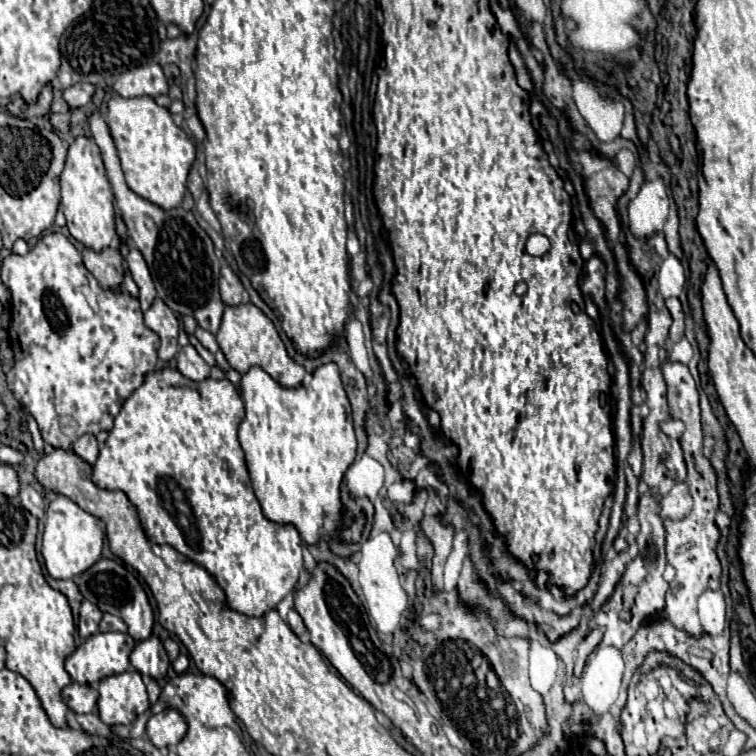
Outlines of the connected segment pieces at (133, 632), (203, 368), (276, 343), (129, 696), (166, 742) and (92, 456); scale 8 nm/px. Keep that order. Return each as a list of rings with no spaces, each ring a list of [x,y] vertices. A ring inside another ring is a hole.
[[[102,558],[98,564],[88,568],[84,574],[76,576],[74,582],[78,584],[82,596],[88,602],[94,602],[102,612],[110,612],[110,614],[122,618],[128,626],[128,634],[134,640],[146,640],[146,636],[152,636],[152,626],[154,626],[152,606],[148,602],[144,588],[140,586],[138,578],[134,576],[134,572],[128,566]]]
[[[194,346],[180,348],[176,356],[176,366],[182,376],[190,378],[192,382],[202,382],[210,376],[210,366],[200,358],[200,354],[194,350]]]
[[[248,302],[248,304],[240,304],[240,306],[226,306],[216,340],[232,370],[242,374],[242,372],[246,372],[246,368],[252,368],[254,364],[258,364],[264,372],[270,372],[270,376],[274,376],[274,380],[278,380],[278,384],[282,384],[284,388],[296,388],[298,384],[302,384],[302,378],[306,374],[304,368],[298,366],[286,354],[286,348],[274,328],[274,324],[254,304]]]
[[[136,670],[104,678],[98,692],[98,716],[108,726],[128,726],[150,708],[146,686]]]
[[[164,708],[158,714],[152,714],[146,724],[146,732],[150,742],[156,748],[176,746],[182,736],[186,736],[186,720],[176,708]]]
[[[86,434],[86,436],[80,436],[72,448],[70,448],[76,456],[80,456],[82,460],[86,460],[88,464],[94,464],[96,458],[98,458],[98,442],[92,434]]]

